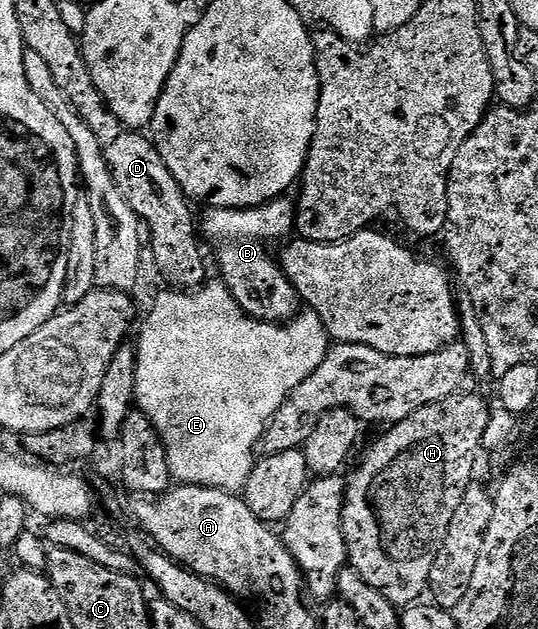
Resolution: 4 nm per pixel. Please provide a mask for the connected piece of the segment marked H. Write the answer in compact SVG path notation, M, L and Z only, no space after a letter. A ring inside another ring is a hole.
M455 393L411 412L407 420L395 422L384 431L385 435L365 454L357 466L353 479L345 488L345 503L341 513L341 527L345 548L349 553L348 565L371 588L375 588L391 605L408 608L418 601L420 594L429 589L431 568L443 540L447 540L447 528L459 509L463 492L475 480L477 457L483 454L483 432L487 432L490 403L481 402L482 395Z

